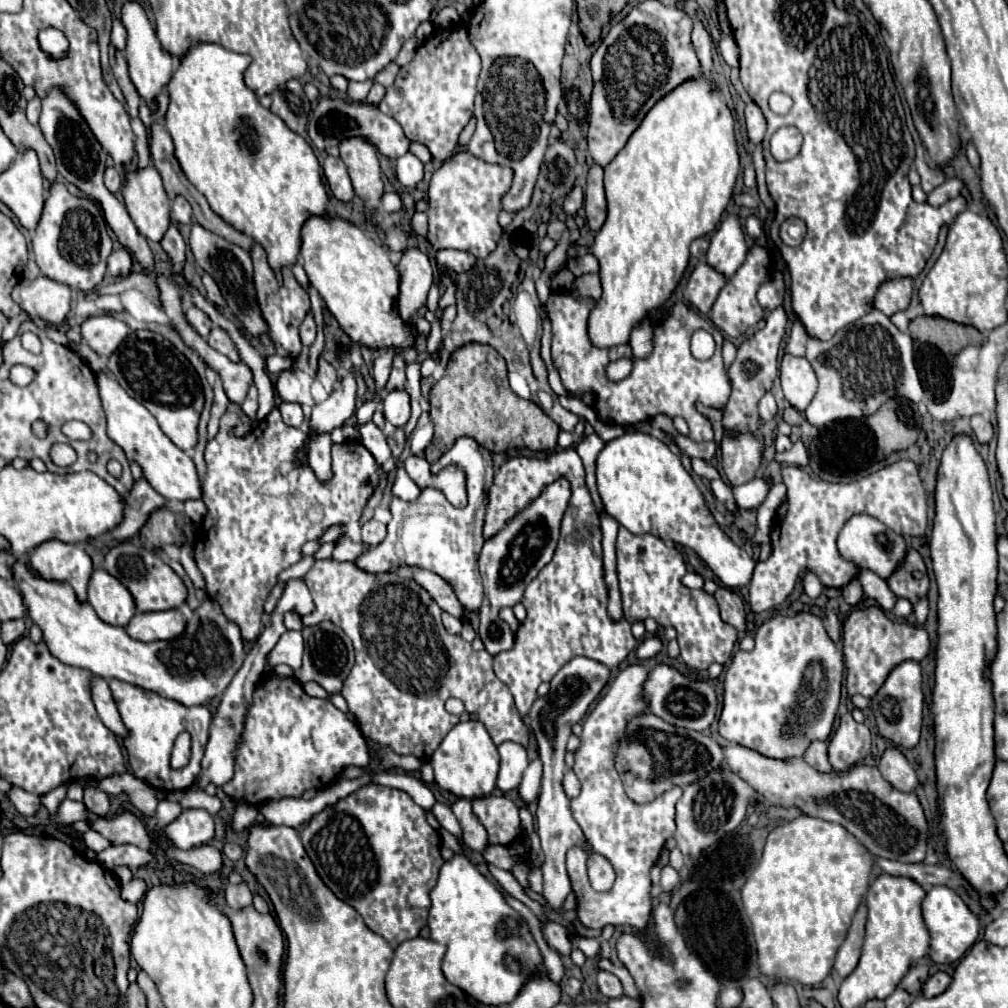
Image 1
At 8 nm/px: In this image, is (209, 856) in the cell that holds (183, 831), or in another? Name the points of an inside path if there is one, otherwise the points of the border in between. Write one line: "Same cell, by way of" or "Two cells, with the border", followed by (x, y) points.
Two cells, with the border (169, 845), (174, 846), (174, 848), (187, 850), (194, 849), (195, 847), (200, 847), (201, 845), (209, 844)

